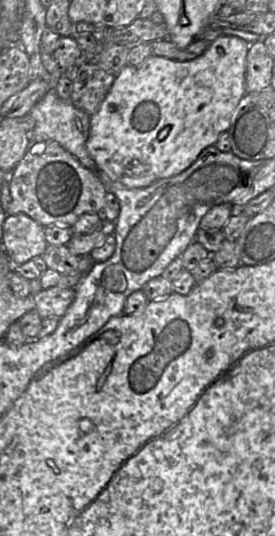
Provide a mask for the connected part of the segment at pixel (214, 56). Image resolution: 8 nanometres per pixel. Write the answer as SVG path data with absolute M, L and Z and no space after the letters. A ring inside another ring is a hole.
M219 36L210 43L207 50L199 57L188 61L176 61L162 56L152 54L139 65L124 66L115 77L115 80L102 102L97 113L90 118L90 131L86 142L86 148L101 169L112 181L121 183L127 188L145 188L157 180L175 176L191 166L199 154L207 147L215 145L221 133L229 130L232 123L234 111L241 98L246 94L246 57L249 50L249 43L236 36Z

